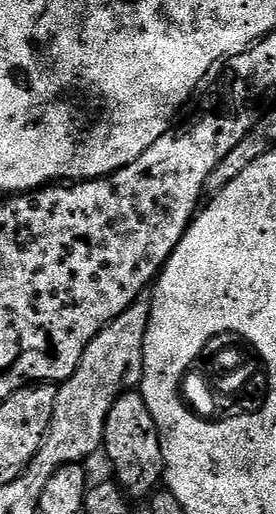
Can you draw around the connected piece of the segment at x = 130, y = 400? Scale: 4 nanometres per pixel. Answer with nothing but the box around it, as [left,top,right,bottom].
[102,389,163,497]

